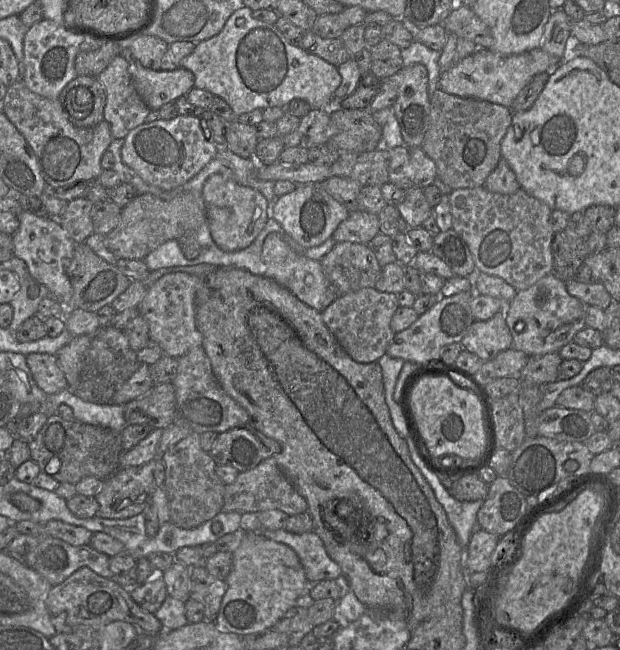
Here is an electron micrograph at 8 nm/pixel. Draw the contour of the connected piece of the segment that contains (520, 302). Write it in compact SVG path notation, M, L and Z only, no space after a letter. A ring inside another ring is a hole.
M552 273L546 275L531 287L518 291L505 306L512 347L529 357L558 353L563 346L573 341L578 331L586 327L585 308L585 304L568 293L564 281Z

